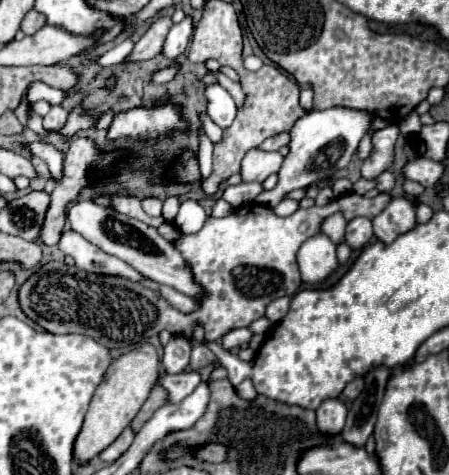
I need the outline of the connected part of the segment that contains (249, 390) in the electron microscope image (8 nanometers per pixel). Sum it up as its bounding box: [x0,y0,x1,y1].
[236,379,257,401]

